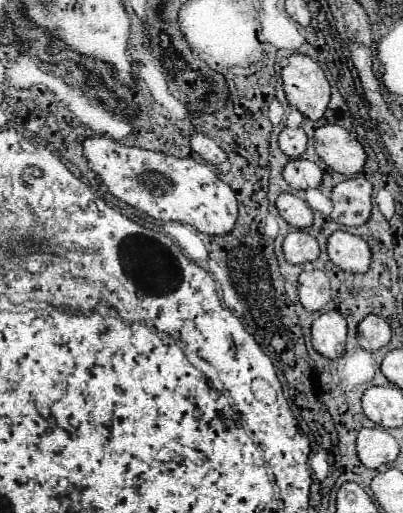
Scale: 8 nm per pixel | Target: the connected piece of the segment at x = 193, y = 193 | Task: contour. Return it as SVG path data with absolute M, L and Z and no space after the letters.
M92 136L84 142L84 154L90 168L102 178L108 190L126 204L150 214L156 220L182 222L202 234L224 236L238 218L238 200L234 190L218 174L194 158L174 158L162 152L142 150L120 144L106 136Z

